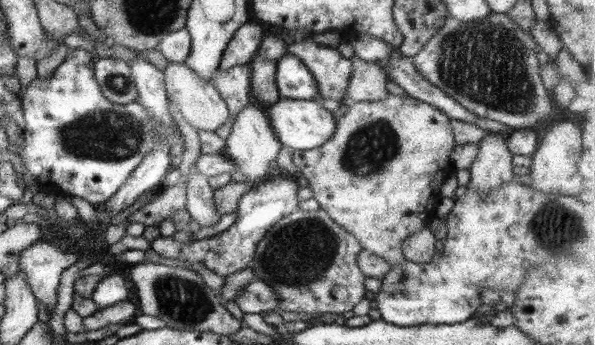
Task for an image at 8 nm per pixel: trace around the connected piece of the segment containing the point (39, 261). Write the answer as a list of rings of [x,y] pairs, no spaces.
[[[41,239],[16,255],[19,271],[26,275],[26,281],[35,296],[48,312],[54,314],[58,302],[58,285],[64,269],[72,267],[82,255],[63,251],[58,245]]]

